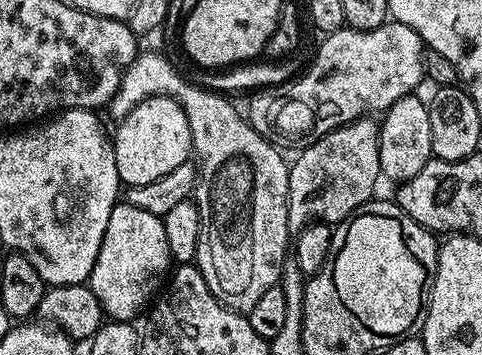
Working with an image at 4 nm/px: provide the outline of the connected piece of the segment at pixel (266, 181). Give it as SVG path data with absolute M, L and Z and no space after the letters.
M142 51L131 62L131 66L123 74L123 78L119 82L119 90L115 90L115 94L111 98L111 102L107 105L107 112L114 116L114 121L121 121L127 114L131 114L131 110L135 106L139 106L139 102L146 100L148 96L174 96L179 102L179 106L183 106L183 110L187 114L187 122L191 126L191 142L193 143L192 155L199 161L197 170L197 183L195 185L195 203L199 210L199 218L201 219L201 233L199 234L199 246L197 247L197 259L195 261L197 269L203 274L203 278L207 282L207 286L211 290L211 294L215 294L215 298L220 304L225 304L235 312L248 314L251 306L255 306L255 302L259 302L259 298L266 290L278 287L281 279L281 273L285 271L287 263L287 253L291 248L291 229L289 226L289 164L284 160L282 153L277 145L269 143L264 136L260 136L254 128L249 125L248 119L232 104L228 95L219 92L210 92L207 88L201 88L198 84L185 80L179 73L173 69L173 64L165 56L160 56L157 52Z

